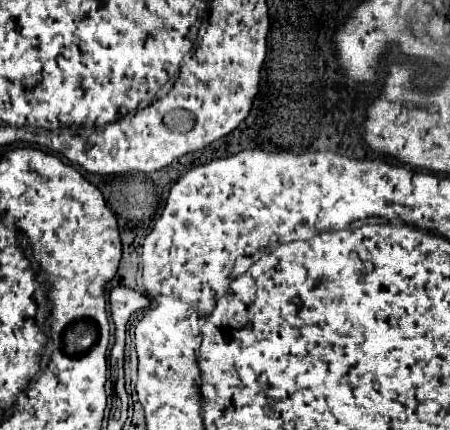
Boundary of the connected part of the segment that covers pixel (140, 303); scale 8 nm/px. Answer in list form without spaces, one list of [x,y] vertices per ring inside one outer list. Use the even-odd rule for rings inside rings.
[[[115,282],[111,288],[111,318],[115,322],[115,344],[111,350],[111,364],[121,364],[123,360],[123,346],[125,346],[126,326],[133,312],[143,310],[149,306],[149,300],[145,294],[139,294],[137,290]]]

